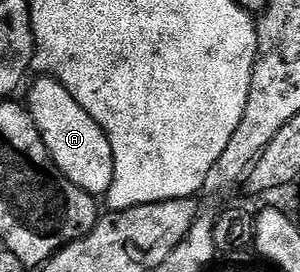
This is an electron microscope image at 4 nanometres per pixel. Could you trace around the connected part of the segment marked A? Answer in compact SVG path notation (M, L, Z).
M41 76L40 81L32 85L28 93L26 108L34 119L34 127L38 127L38 135L42 135L42 143L46 143L46 151L50 151L52 162L78 187L93 195L106 195L110 191L110 183L114 179L114 155L110 151L110 139L78 107L74 95L62 87L53 77Z

